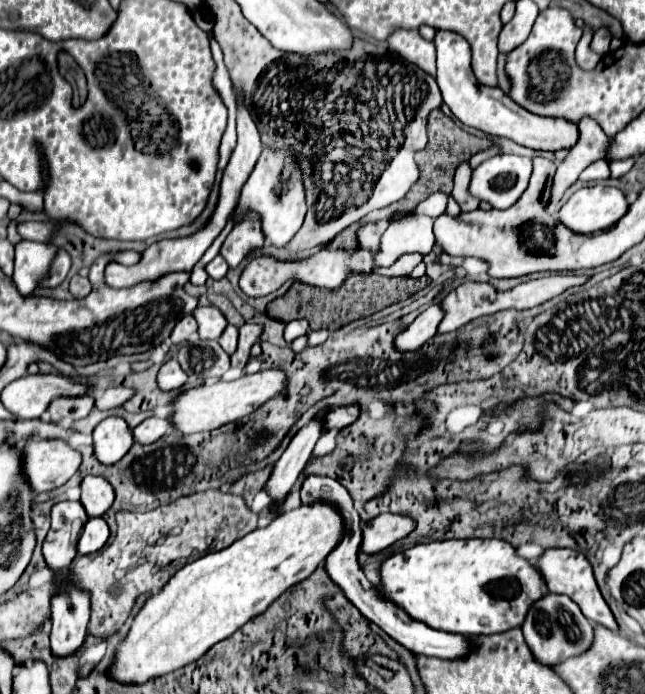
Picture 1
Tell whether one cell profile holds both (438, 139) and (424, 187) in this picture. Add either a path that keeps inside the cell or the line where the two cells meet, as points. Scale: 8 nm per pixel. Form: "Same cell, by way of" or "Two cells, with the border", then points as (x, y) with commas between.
Same cell, by way of (428, 163)

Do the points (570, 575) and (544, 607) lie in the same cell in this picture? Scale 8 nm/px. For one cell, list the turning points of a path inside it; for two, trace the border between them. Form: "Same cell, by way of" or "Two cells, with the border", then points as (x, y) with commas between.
Two cells, with the border (546, 591), (569, 596), (573, 602), (577, 603), (581, 612), (593, 624)

